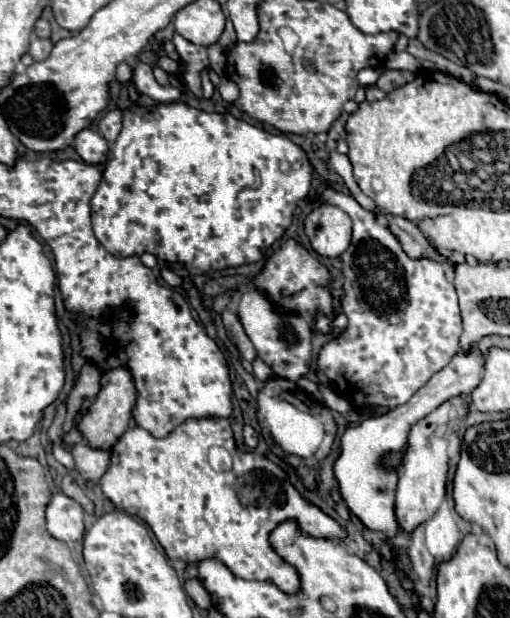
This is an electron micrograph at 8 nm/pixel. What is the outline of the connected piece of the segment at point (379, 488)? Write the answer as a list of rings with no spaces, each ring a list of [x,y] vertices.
[[[474,345],[474,347],[466,349],[466,351],[458,351],[454,355],[454,359],[442,371],[434,373],[430,377],[430,381],[422,389],[418,389],[416,395],[408,403],[398,405],[398,407],[386,411],[384,415],[366,417],[360,425],[348,427],[346,433],[340,439],[342,453],[334,463],[334,477],[338,479],[340,495],[346,501],[348,509],[370,531],[376,531],[376,533],[380,533],[384,537],[386,545],[392,549],[392,563],[394,563],[398,575],[410,575],[410,579],[414,577],[412,561],[410,561],[410,557],[406,553],[408,533],[404,533],[398,527],[398,519],[396,519],[396,511],[394,511],[398,467],[384,465],[384,459],[388,455],[392,455],[392,453],[402,453],[406,449],[410,427],[418,419],[426,417],[438,405],[442,405],[444,401],[460,395],[460,393],[472,393],[472,389],[482,379],[482,363],[484,363],[484,355],[478,349],[478,345]]]

